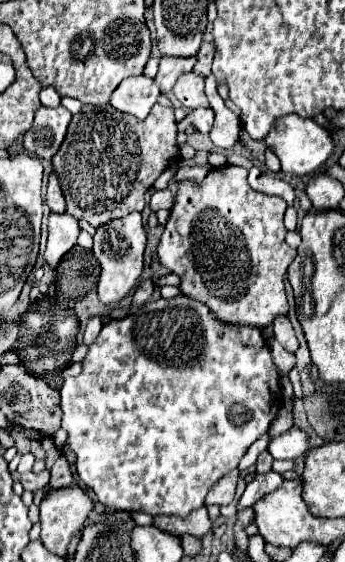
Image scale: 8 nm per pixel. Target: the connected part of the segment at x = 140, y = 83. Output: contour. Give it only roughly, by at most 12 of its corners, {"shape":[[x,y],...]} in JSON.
{"shape":[[126,78],[110,104],[144,120],[160,96],[154,78]]}

